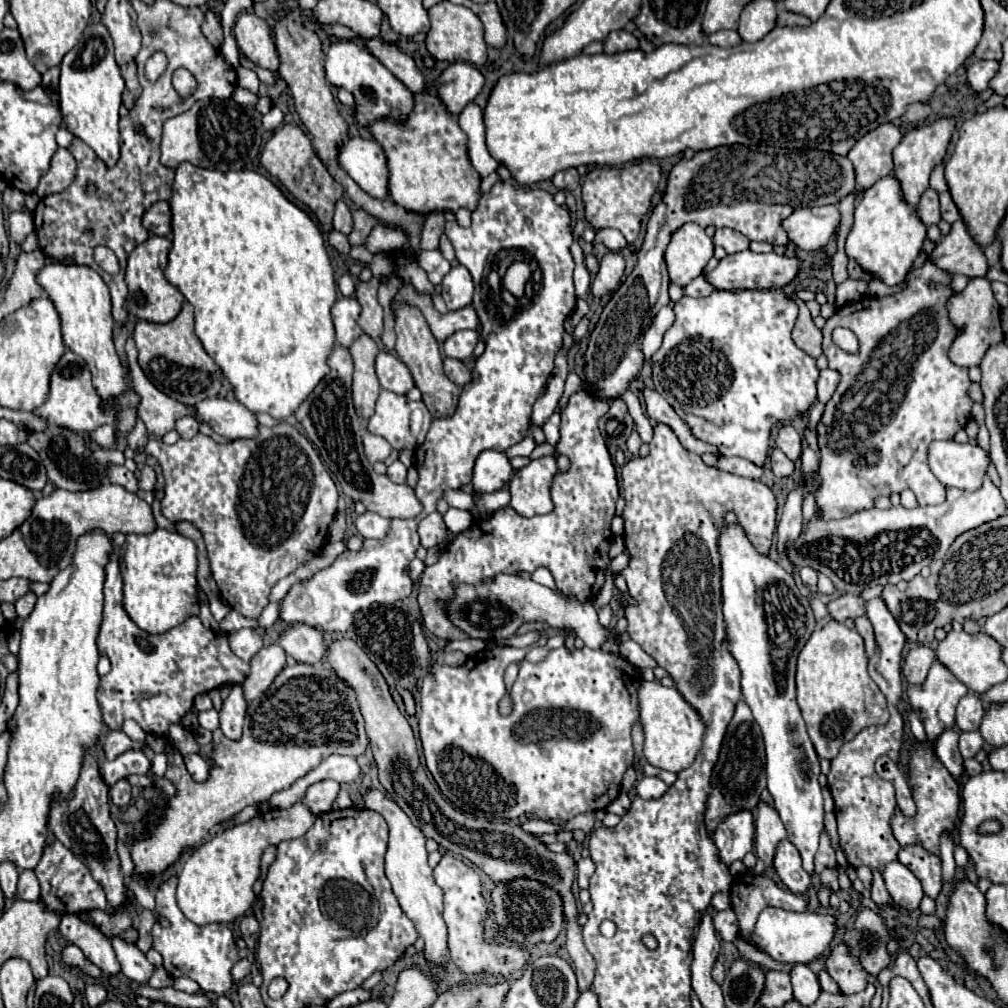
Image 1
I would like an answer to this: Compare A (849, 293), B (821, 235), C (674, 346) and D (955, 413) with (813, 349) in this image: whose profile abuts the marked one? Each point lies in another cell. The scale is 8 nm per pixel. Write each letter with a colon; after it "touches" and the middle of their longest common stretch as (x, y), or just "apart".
A: apart
B: apart
C: touches (792, 337)
D: touches (821, 341)

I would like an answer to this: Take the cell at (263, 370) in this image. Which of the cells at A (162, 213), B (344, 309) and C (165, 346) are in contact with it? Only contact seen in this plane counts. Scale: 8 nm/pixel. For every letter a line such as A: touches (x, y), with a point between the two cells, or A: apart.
A: touches (170, 218)
B: touches (332, 320)
C: touches (202, 343)

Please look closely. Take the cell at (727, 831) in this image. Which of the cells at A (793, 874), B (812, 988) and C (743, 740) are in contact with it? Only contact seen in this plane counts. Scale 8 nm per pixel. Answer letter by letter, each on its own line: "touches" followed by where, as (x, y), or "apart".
A: apart
B: apart
C: touches (729, 814)

